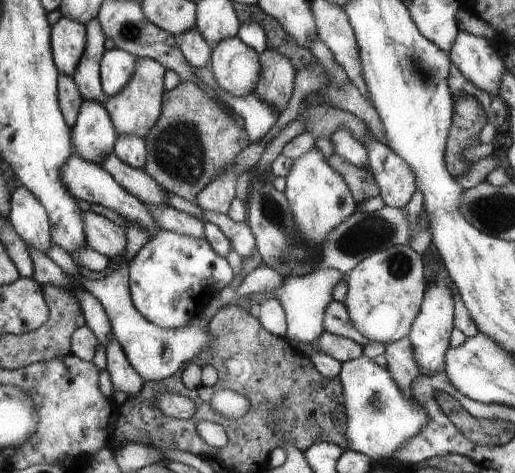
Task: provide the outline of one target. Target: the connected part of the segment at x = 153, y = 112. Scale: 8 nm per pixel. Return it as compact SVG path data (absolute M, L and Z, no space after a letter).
M153 58L137 59L139 63L131 81L121 91L111 96L104 105L109 110L119 134L133 134L145 139L162 115L162 97L165 95L165 75L168 69L162 62L155 61Z

